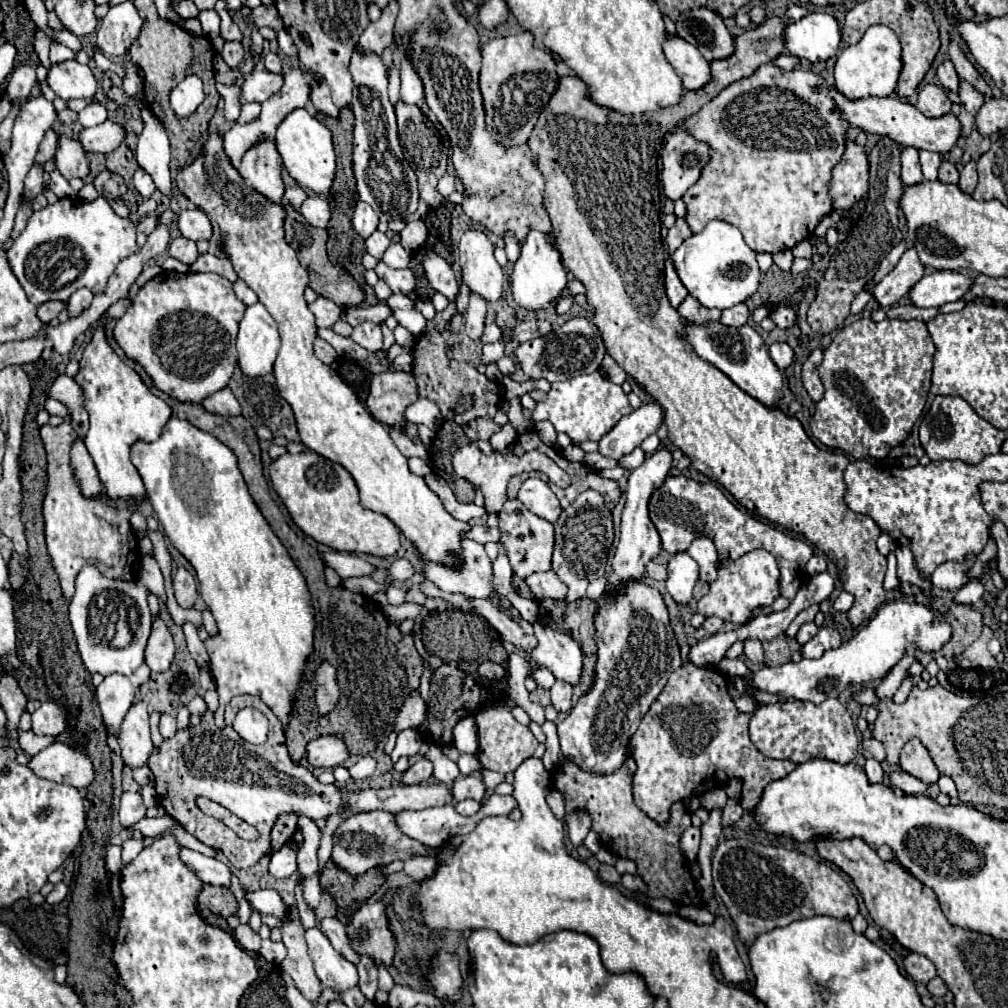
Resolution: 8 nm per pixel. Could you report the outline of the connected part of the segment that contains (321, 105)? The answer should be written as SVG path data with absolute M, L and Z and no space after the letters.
M327 83L317 85L317 87L311 91L311 101L313 101L313 105L315 105L317 111L321 111L321 113L325 113L325 115L329 115L329 117L333 117L333 119L339 117L339 109L337 109L335 103L331 101L331 93L329 93Z

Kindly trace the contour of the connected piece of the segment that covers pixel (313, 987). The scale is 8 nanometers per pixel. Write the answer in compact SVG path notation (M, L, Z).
M281 925L283 927L283 943L287 947L287 957L283 959L283 971L293 979L295 987L309 1001L317 1001L321 995L321 981L315 973L313 961L307 955L307 945L303 941L301 925Z

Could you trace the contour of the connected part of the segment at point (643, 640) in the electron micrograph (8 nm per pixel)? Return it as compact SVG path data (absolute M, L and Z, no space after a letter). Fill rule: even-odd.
M627 581L617 593L605 591L603 601L597 601L599 609L593 617L595 623L595 641L597 641L597 681L589 693L585 693L579 703L571 709L571 713L557 723L557 733L561 741L561 757L573 761L583 771L609 775L615 773L625 763L625 747L627 741L637 731L641 717L649 711L651 703L663 691L669 675L681 667L679 645L675 641L673 629L669 625L667 607L659 595L659 591L645 581Z

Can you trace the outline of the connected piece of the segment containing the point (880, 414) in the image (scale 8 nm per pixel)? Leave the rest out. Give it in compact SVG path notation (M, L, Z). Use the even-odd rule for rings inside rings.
M859 319L839 331L831 341L829 349L823 353L823 363L819 365L819 377L825 387L823 399L815 405L811 419L811 433L831 449L841 449L855 459L883 459L887 453L901 445L915 421L919 419L927 393L931 387L931 369L933 369L935 345L927 333L923 321L903 321L903 319L885 319L875 323L871 319Z

